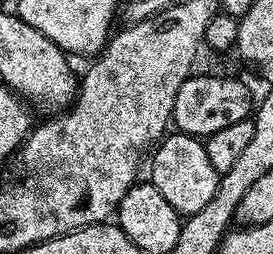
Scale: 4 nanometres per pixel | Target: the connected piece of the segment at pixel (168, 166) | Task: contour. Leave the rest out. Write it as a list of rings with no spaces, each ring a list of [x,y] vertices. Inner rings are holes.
[[[175,131],[167,135],[153,152],[148,180],[156,186],[156,190],[160,190],[160,194],[164,194],[168,206],[172,206],[183,217],[188,217],[204,210],[204,206],[212,202],[212,194],[216,194],[220,174],[214,169],[212,162],[208,162],[206,145],[199,137]]]

